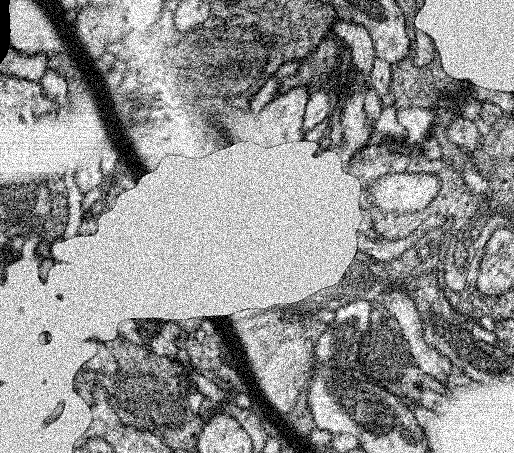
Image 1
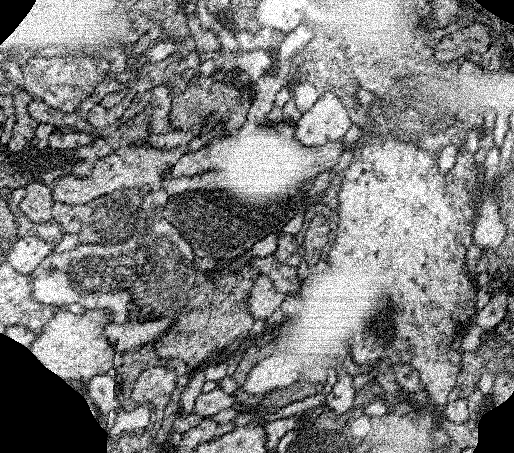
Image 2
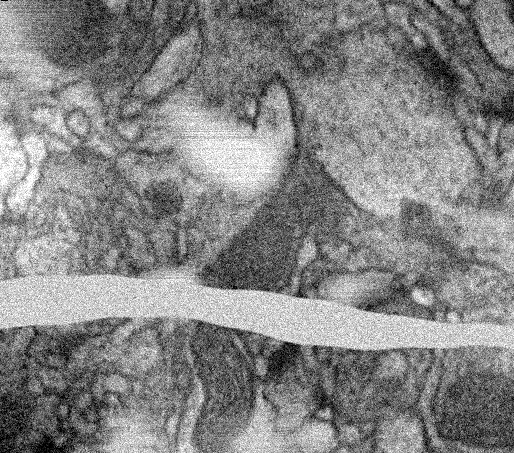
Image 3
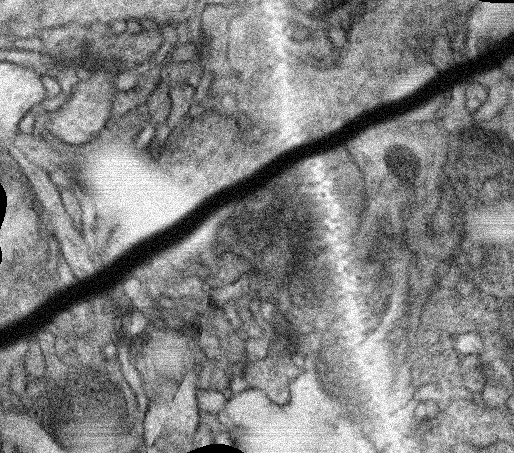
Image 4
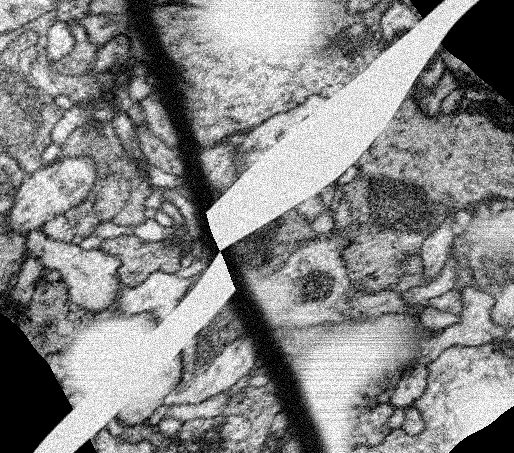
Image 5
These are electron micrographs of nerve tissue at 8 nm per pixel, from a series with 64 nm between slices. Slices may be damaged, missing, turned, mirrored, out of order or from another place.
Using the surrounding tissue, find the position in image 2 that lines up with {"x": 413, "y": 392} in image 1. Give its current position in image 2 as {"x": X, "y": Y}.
{"x": 67, "y": 232}

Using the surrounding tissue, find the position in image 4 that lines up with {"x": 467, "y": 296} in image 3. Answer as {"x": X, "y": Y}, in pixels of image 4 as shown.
{"x": 88, "y": 326}

